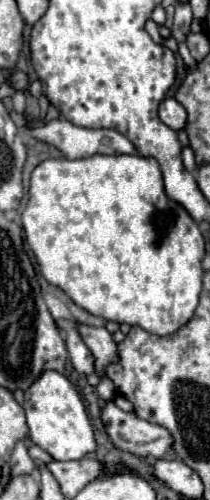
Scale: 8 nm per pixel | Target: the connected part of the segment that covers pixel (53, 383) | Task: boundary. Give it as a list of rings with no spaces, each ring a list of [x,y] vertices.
[[[44,372],[28,390],[24,412],[30,428],[30,440],[46,450],[54,460],[80,460],[96,450],[94,430],[86,414],[86,406],[76,386],[60,372]]]

